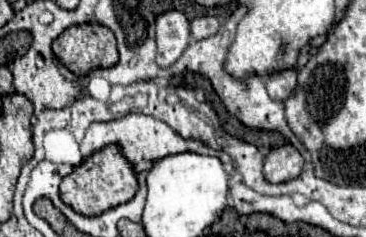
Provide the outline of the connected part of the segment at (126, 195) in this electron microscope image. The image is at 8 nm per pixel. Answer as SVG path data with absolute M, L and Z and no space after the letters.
M111 145L89 159L85 159L79 167L73 169L71 175L63 177L61 181L61 201L65 205L71 205L75 213L83 213L85 217L95 217L99 213L105 213L107 209L113 209L115 205L131 201L131 197L137 193L137 177L133 167L127 163L127 159L119 153L119 147Z

